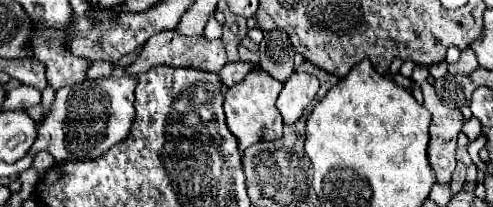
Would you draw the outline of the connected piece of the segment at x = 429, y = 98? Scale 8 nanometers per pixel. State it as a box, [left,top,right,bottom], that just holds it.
[414,65,464,185]

